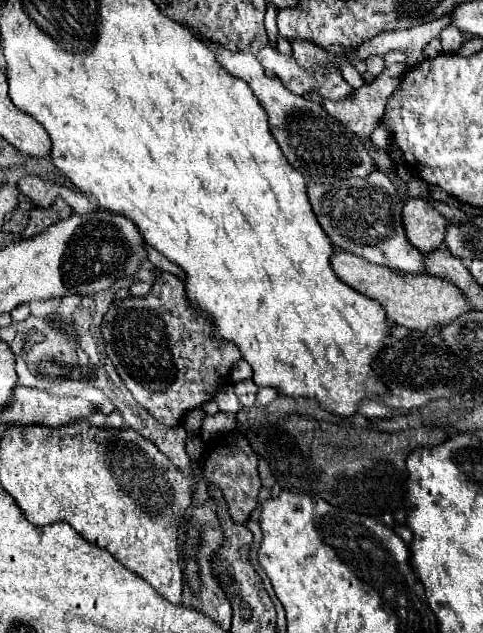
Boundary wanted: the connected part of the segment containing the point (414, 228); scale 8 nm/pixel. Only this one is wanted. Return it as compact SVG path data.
M405 199L403 203L403 229L407 241L421 253L431 253L441 247L447 221L431 205L421 199Z

